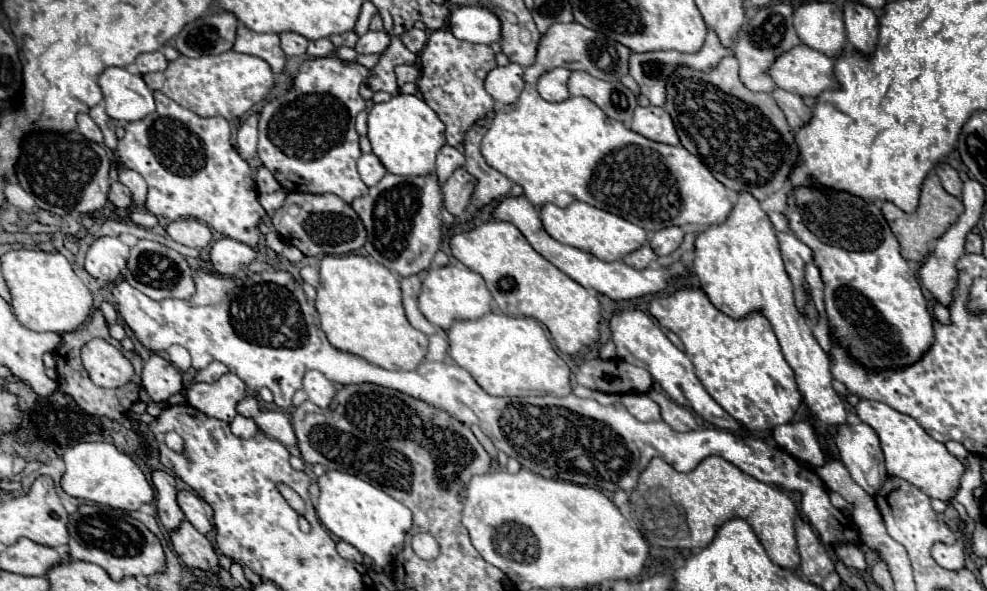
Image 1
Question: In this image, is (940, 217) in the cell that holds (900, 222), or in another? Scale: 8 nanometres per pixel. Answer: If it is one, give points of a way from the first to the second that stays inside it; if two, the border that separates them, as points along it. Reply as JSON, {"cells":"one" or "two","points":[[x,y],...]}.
{"cells":"one","points":[[920,221]]}

